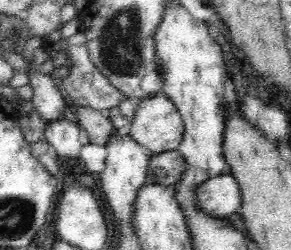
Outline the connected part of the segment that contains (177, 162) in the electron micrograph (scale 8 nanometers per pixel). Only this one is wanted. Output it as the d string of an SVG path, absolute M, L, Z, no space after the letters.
M178 150L152 154L148 159L145 183L173 186L183 177L184 158Z

